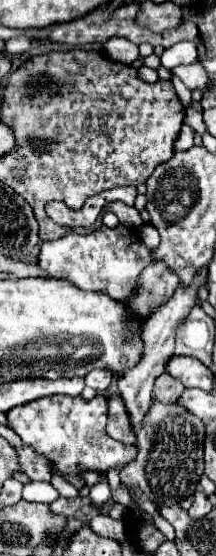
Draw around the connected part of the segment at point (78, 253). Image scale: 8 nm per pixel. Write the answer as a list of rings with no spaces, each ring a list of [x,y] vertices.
[[[101,226],[99,230],[85,236],[71,232],[59,240],[43,242],[39,254],[39,266],[47,270],[51,278],[65,278],[81,290],[105,292],[119,302],[129,298],[129,292],[133,292],[133,286],[137,286],[137,278],[147,264],[149,250],[141,242],[141,238],[125,226]]]

